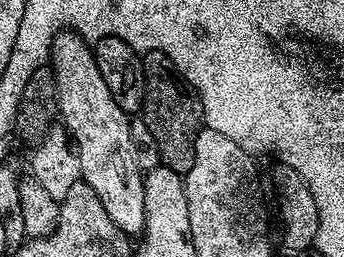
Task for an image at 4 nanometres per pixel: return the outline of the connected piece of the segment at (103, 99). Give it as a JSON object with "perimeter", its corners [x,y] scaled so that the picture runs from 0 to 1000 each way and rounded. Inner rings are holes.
{"perimeter":[[[180,117],[154,148],[148,261],[163,327],[163,432],[172,440],[174,463],[189,463],[186,494],[195,502],[235,626],[235,700],[259,716],[265,739],[276,739],[276,755],[299,786],[299,817],[311,817],[311,833],[323,833],[323,864],[334,864],[334,879],[346,879],[352,903],[378,926],[419,907],[422,774],[416,739],[422,704],[392,630],[392,576],[375,502],[378,455],[358,428],[346,428],[334,381],[323,381],[323,350],[311,350],[311,319],[299,319],[299,288],[288,288],[288,257],[276,257],[267,183],[244,140],[209,117]]]}

